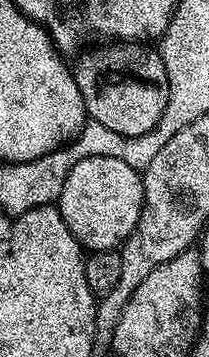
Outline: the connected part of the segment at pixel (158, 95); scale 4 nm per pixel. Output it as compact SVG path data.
M110 42L103 48L106 48L103 52L87 51L79 55L78 66L76 64L72 70L74 81L80 86L80 98L84 98L87 117L108 126L108 130L116 134L148 134L148 130L152 130L160 122L168 106L168 74L164 70L161 51L146 42Z

